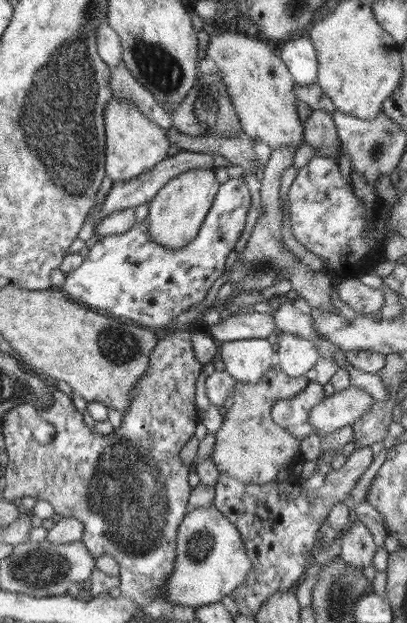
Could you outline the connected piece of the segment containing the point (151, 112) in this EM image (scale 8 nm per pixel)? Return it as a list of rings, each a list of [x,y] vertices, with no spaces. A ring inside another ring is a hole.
[[[120,64],[112,70],[110,88],[113,97],[118,102],[131,104],[144,117],[165,130],[172,127],[170,106],[159,103],[152,93],[149,93],[148,89],[132,76],[124,64]]]

